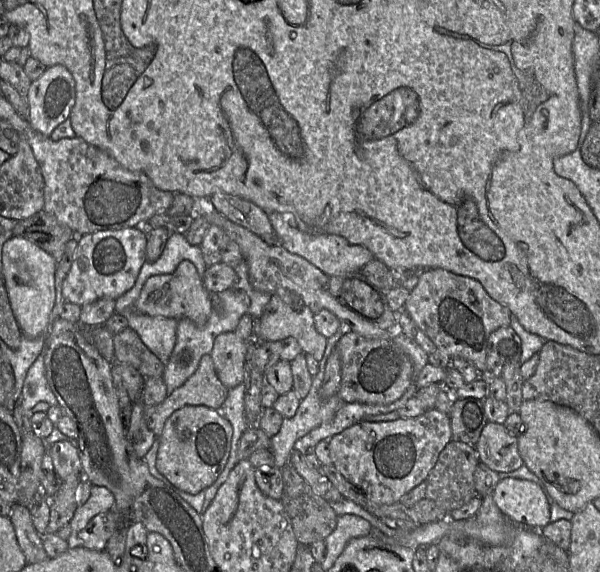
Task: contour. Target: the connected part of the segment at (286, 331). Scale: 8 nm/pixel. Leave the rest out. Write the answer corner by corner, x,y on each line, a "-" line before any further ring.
276,294
271,295
263,314
255,321
255,333
261,342
283,342
293,337
298,341
302,353
312,355
318,363
327,344
327,339
315,327
314,313
307,306
292,308

